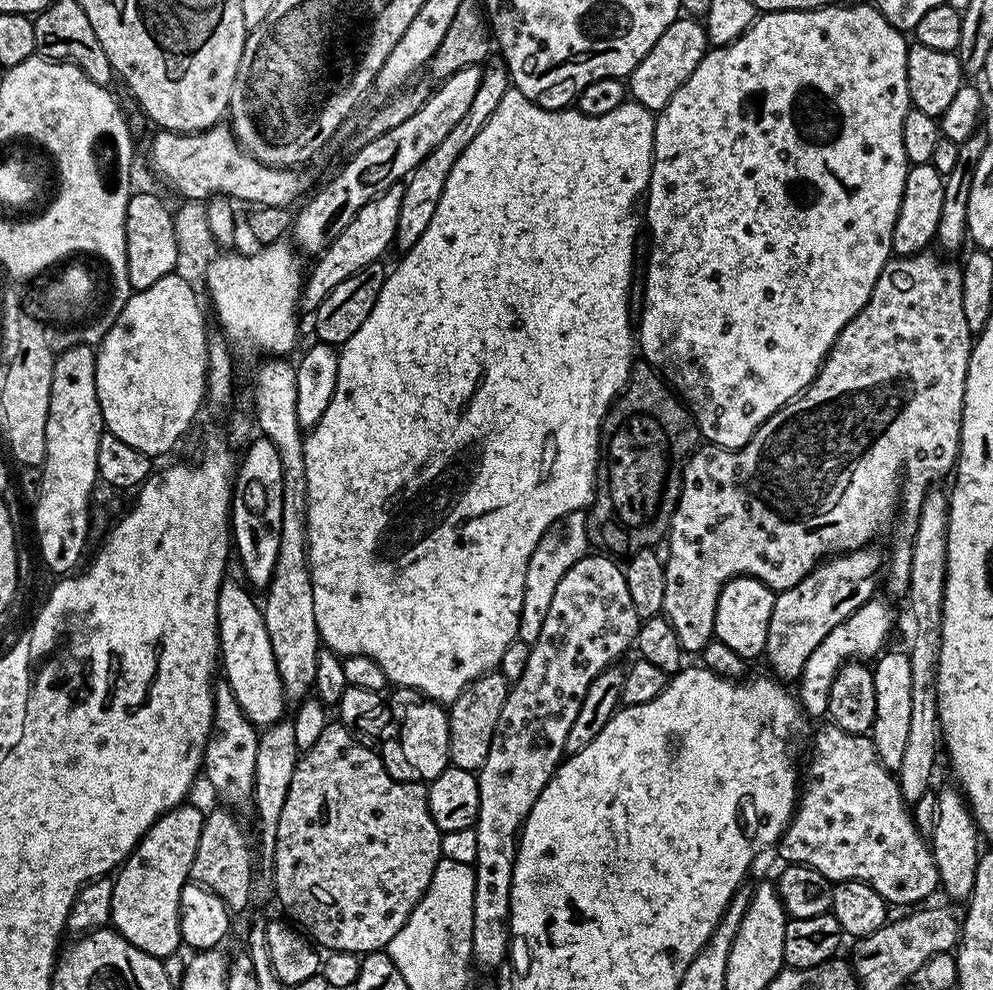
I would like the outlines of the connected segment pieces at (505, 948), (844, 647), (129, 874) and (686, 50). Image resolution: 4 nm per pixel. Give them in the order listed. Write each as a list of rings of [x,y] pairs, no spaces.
[[[589,554],[583,556],[558,582],[558,590],[554,590],[554,599],[550,602],[550,611],[546,614],[542,631],[529,650],[526,668],[522,676],[510,684],[506,706],[502,706],[502,715],[498,718],[498,726],[494,730],[494,742],[490,742],[490,754],[486,754],[486,762],[477,775],[480,801],[474,825],[476,832],[476,860],[474,867],[473,900],[473,932],[470,941],[472,956],[484,968],[496,968],[505,963],[510,952],[510,924],[512,914],[512,875],[518,847],[518,833],[524,827],[524,820],[532,813],[534,802],[542,794],[546,782],[555,774],[565,759],[566,734],[570,734],[570,726],[574,726],[574,718],[578,718],[578,710],[582,710],[582,702],[586,698],[586,690],[590,690],[590,682],[598,678],[606,669],[613,667],[614,662],[628,647],[633,647],[639,634],[641,619],[634,610],[634,602],[630,598],[630,590],[626,587],[623,567],[611,555]]]
[[[873,598],[865,602],[864,605],[852,614],[840,625],[823,638],[822,642],[814,648],[814,652],[806,659],[806,664],[798,679],[798,704],[803,708],[805,717],[828,716],[830,706],[830,690],[834,686],[834,678],[840,672],[843,664],[855,661],[857,658],[876,658],[885,651],[884,643],[888,640],[888,635],[892,632],[892,623],[896,616],[892,613],[892,608],[887,604],[887,599],[879,600]]]
[[[185,802],[165,812],[149,826],[148,832],[127,860],[120,865],[112,880],[114,898],[112,899],[111,927],[119,932],[122,938],[126,938],[126,942],[138,946],[138,950],[146,954],[165,958],[173,955],[178,949],[176,947],[181,947],[180,895],[192,874],[192,863],[194,854],[198,850],[198,838],[202,838],[204,818],[205,813],[199,812],[191,802]]]
[[[678,18],[654,42],[654,46],[638,62],[638,66],[627,77],[626,88],[631,99],[643,108],[649,108],[653,114],[659,114],[674,98],[674,94],[694,74],[698,62],[702,62],[705,52],[709,51],[708,35],[704,32],[703,23],[696,18]]]

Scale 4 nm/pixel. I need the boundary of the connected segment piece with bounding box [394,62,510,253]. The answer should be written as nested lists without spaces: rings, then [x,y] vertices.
[[[500,62],[491,64],[489,63],[480,73],[478,90],[474,93],[474,99],[466,109],[466,114],[462,114],[462,122],[458,122],[458,126],[454,126],[454,130],[450,130],[450,134],[446,134],[446,138],[442,138],[442,142],[438,142],[438,146],[434,146],[434,150],[426,154],[426,158],[422,158],[420,165],[406,177],[402,194],[402,210],[398,210],[398,228],[394,241],[395,247],[397,249],[400,247],[401,253],[409,252],[414,242],[422,238],[426,226],[430,226],[430,218],[434,218],[434,210],[438,210],[438,202],[442,198],[446,178],[450,178],[450,170],[454,170],[454,162],[458,162],[462,150],[466,150],[466,146],[470,146],[470,142],[478,138],[478,130],[486,126],[494,110],[498,110],[498,102],[502,102],[502,98],[508,93],[510,87],[508,69]]]

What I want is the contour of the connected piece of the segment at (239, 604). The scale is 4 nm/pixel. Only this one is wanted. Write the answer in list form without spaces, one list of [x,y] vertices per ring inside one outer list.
[[[225,578],[218,590],[218,660],[222,665],[222,676],[224,672],[223,679],[230,686],[230,690],[234,690],[234,698],[238,698],[238,706],[242,706],[242,714],[246,714],[252,724],[279,724],[286,716],[286,697],[274,650],[270,650],[270,634],[266,634],[264,609],[251,596],[253,593],[237,580]]]

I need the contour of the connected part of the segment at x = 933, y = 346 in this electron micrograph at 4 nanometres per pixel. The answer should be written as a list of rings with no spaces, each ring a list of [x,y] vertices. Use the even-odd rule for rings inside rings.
[[[932,250],[915,252],[912,256],[893,255],[884,263],[882,274],[878,274],[878,282],[874,282],[874,290],[870,298],[846,322],[844,329],[838,334],[834,346],[824,359],[820,371],[816,373],[810,387],[805,388],[795,400],[782,406],[746,442],[744,448],[718,448],[700,446],[688,458],[684,466],[684,486],[680,490],[680,501],[672,515],[672,525],[668,527],[666,539],[670,542],[670,562],[664,564],[666,570],[666,598],[663,615],[672,624],[683,651],[700,654],[705,646],[714,639],[716,627],[716,607],[718,598],[726,586],[736,576],[752,576],[762,582],[775,593],[790,590],[792,586],[806,578],[820,561],[833,554],[848,553],[864,545],[871,545],[875,536],[887,526],[896,512],[896,503],[900,500],[900,521],[896,524],[896,533],[892,536],[892,553],[886,556],[886,574],[888,570],[889,597],[907,597],[910,586],[910,566],[912,540],[915,538],[919,511],[922,510],[923,499],[927,492],[944,475],[951,473],[960,459],[960,435],[962,434],[962,410],[966,398],[966,374],[974,343],[974,333],[966,326],[966,314],[962,307],[962,267],[959,263],[951,264],[951,259],[943,255],[935,256]]]

